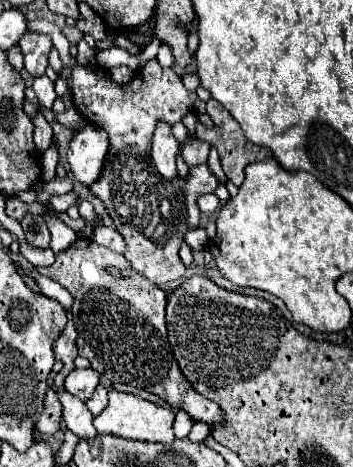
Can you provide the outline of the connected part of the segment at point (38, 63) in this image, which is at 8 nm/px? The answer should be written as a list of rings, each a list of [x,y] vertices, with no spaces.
[[[28,31],[18,45],[22,47],[22,53],[24,53],[26,71],[30,75],[34,75],[34,77],[42,75],[46,71],[46,67],[48,67],[48,53],[52,49],[50,37]]]

